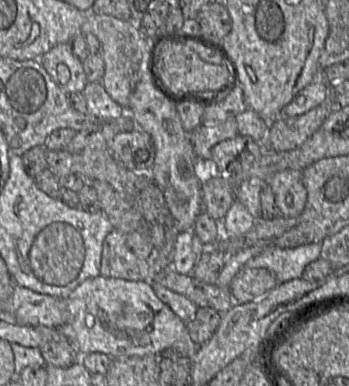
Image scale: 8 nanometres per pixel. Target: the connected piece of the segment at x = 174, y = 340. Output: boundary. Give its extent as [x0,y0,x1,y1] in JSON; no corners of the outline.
[61,276,187,359]

